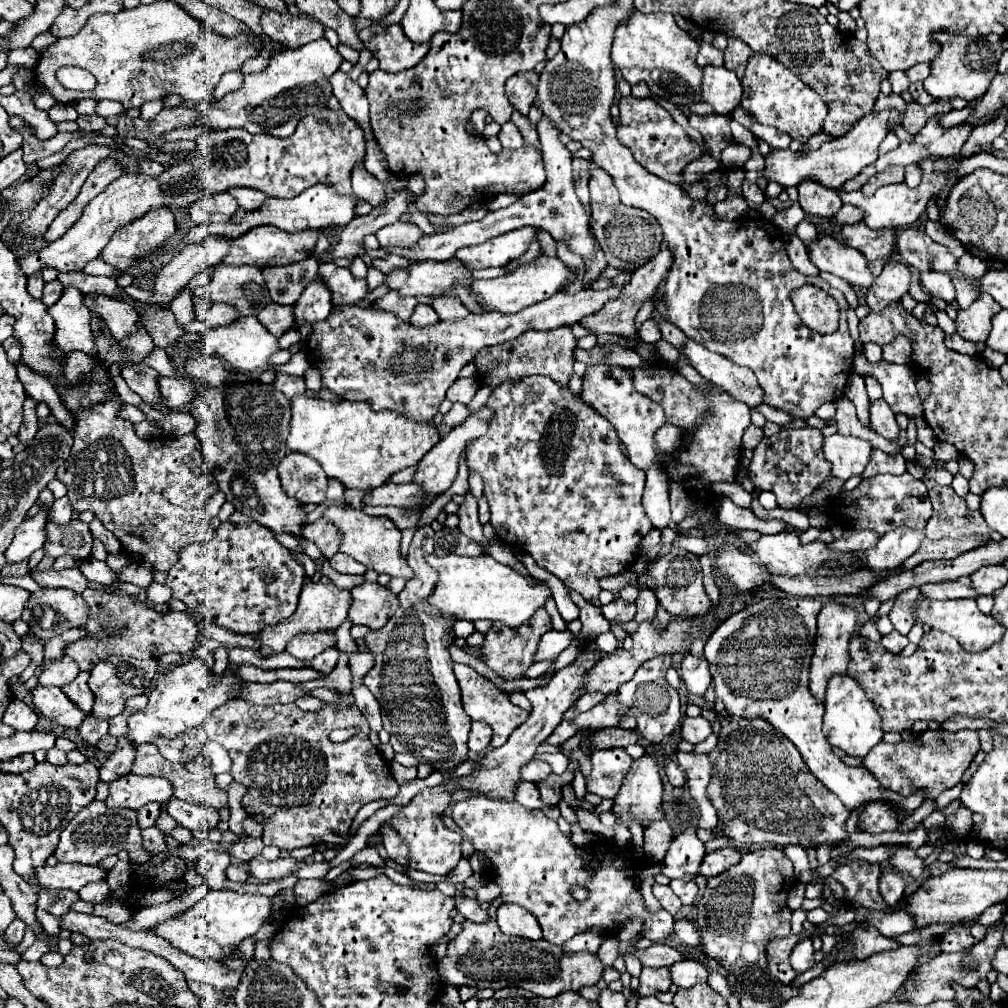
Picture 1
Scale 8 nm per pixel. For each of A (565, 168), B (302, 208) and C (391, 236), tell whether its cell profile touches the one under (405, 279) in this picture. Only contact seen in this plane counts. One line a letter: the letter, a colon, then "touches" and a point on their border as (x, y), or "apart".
A: touches (435, 260)
B: apart
C: apart

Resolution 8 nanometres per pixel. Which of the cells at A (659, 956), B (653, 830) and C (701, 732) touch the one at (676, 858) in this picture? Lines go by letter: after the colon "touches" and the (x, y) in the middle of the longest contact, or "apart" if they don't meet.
A: apart
B: touches (667, 849)
C: apart

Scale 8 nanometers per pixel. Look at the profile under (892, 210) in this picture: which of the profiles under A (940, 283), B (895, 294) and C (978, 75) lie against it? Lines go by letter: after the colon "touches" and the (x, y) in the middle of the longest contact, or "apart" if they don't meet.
A: apart
B: apart
C: apart

